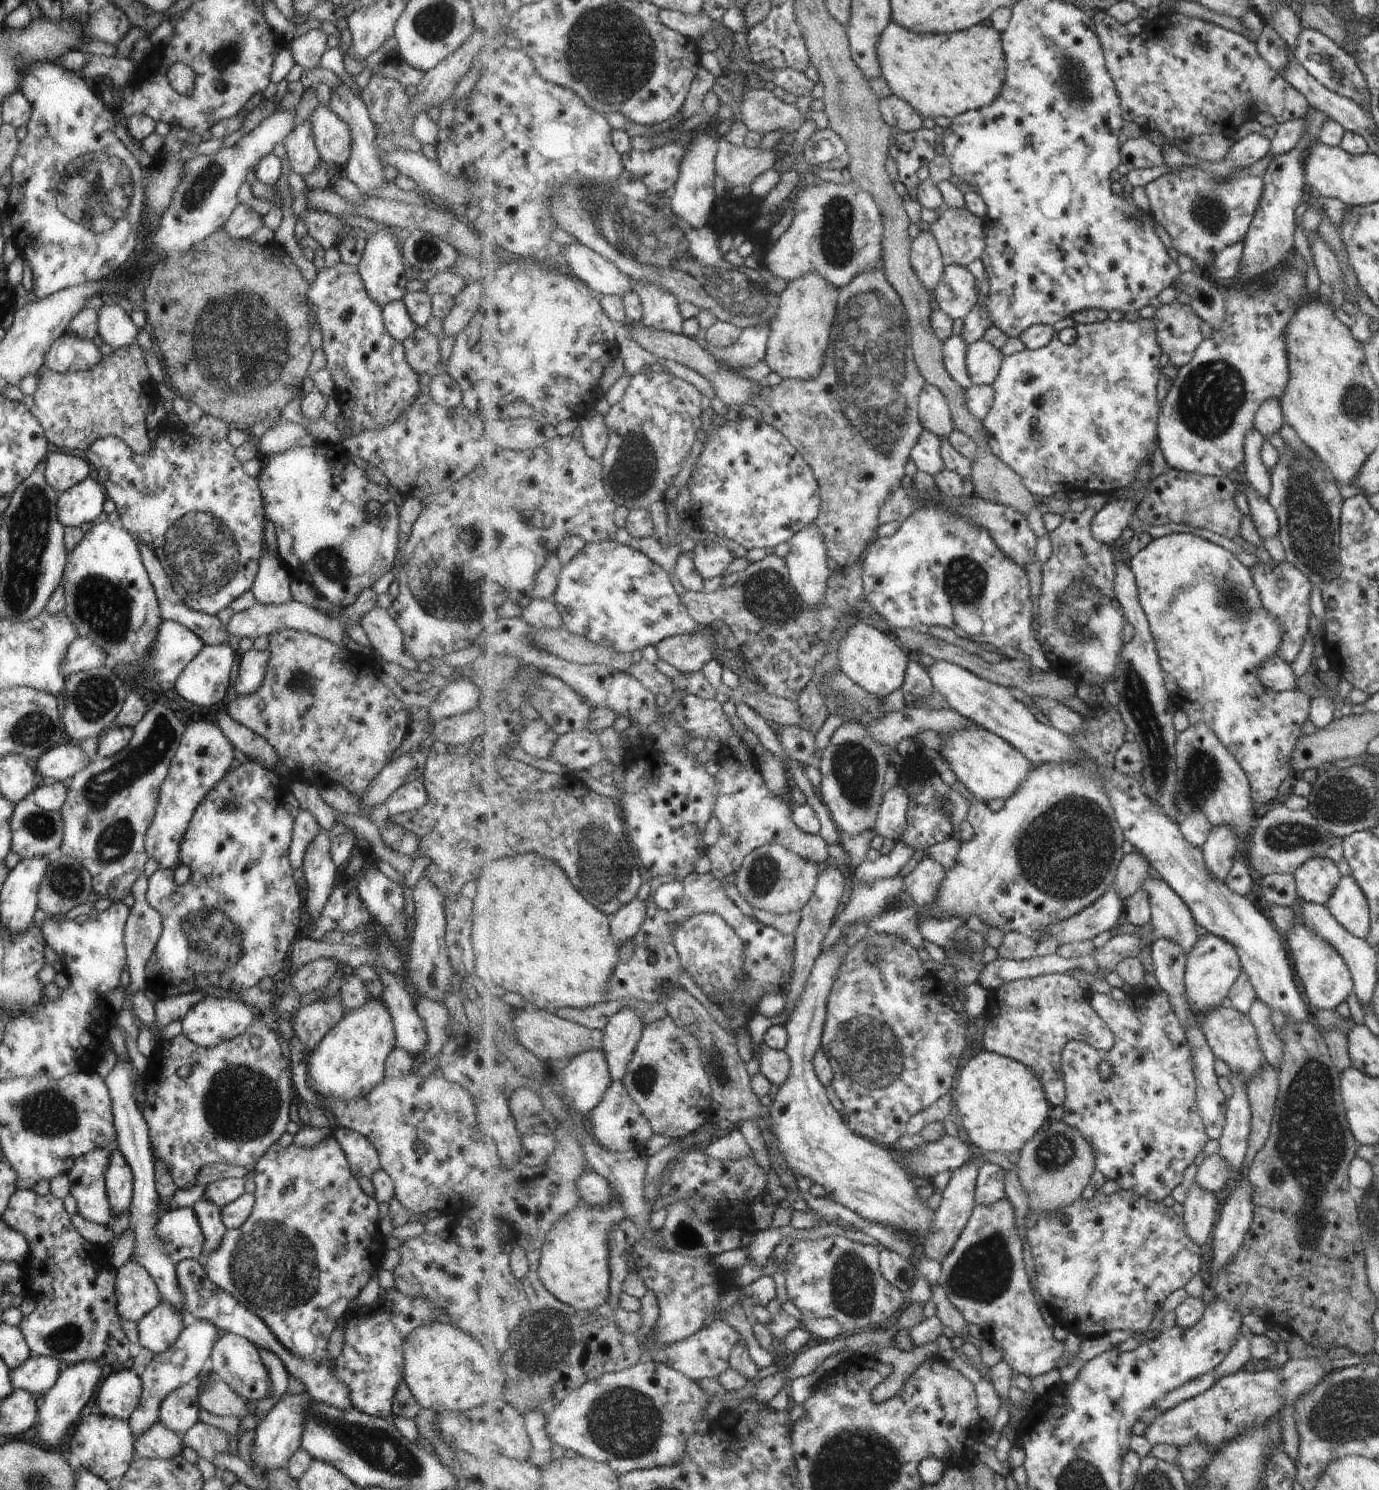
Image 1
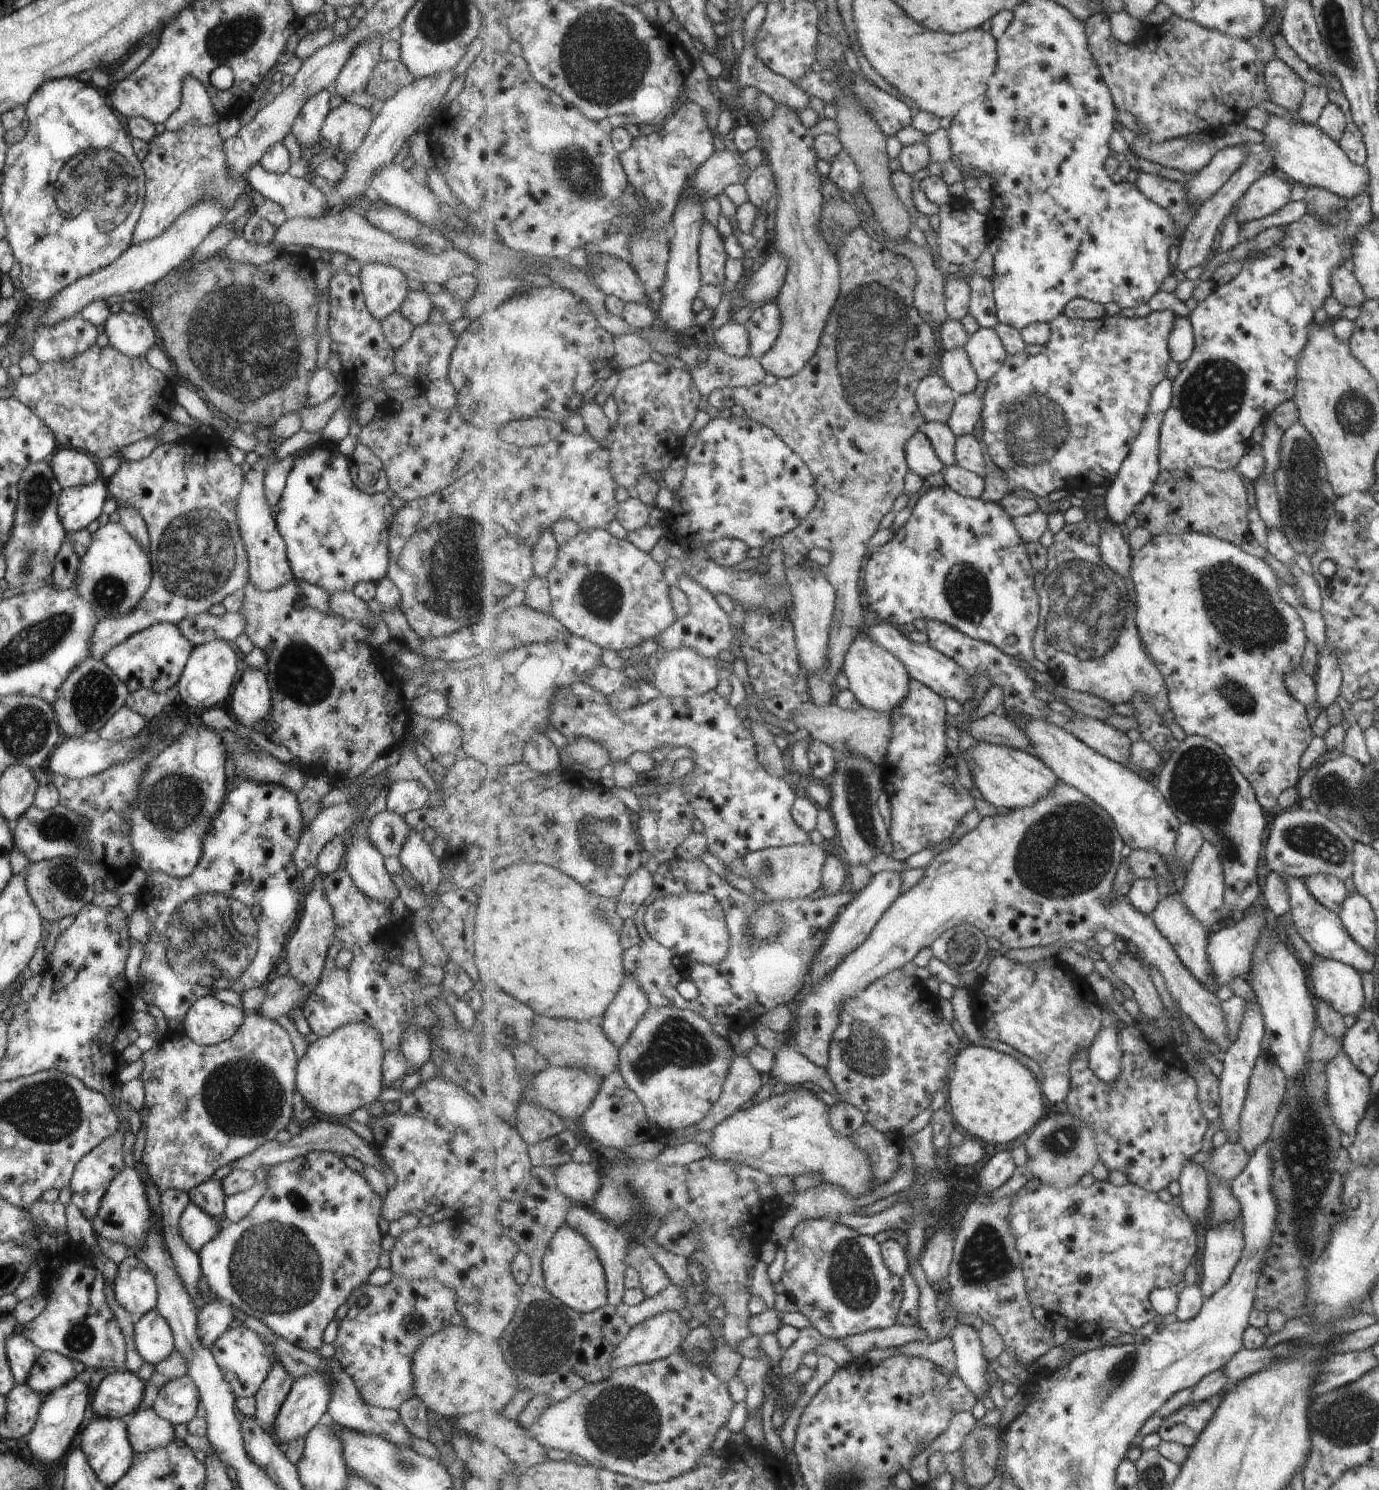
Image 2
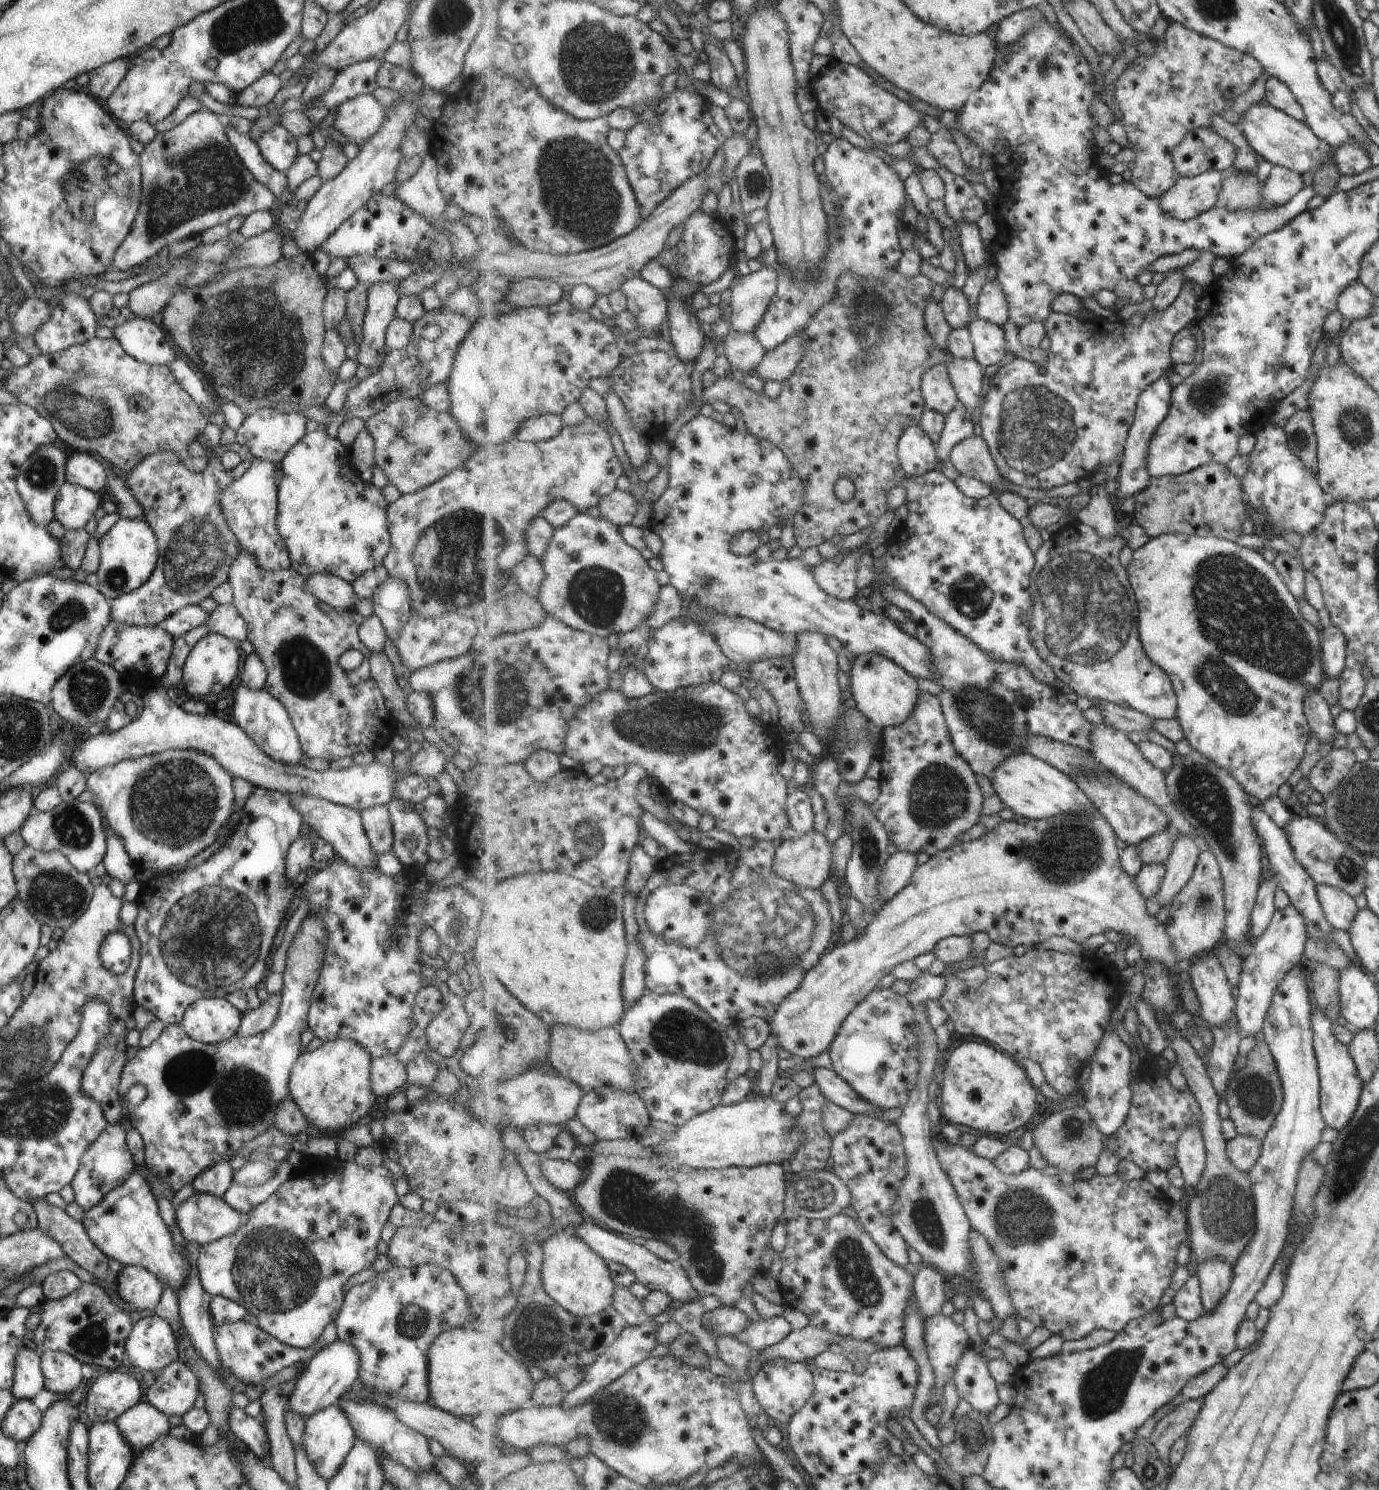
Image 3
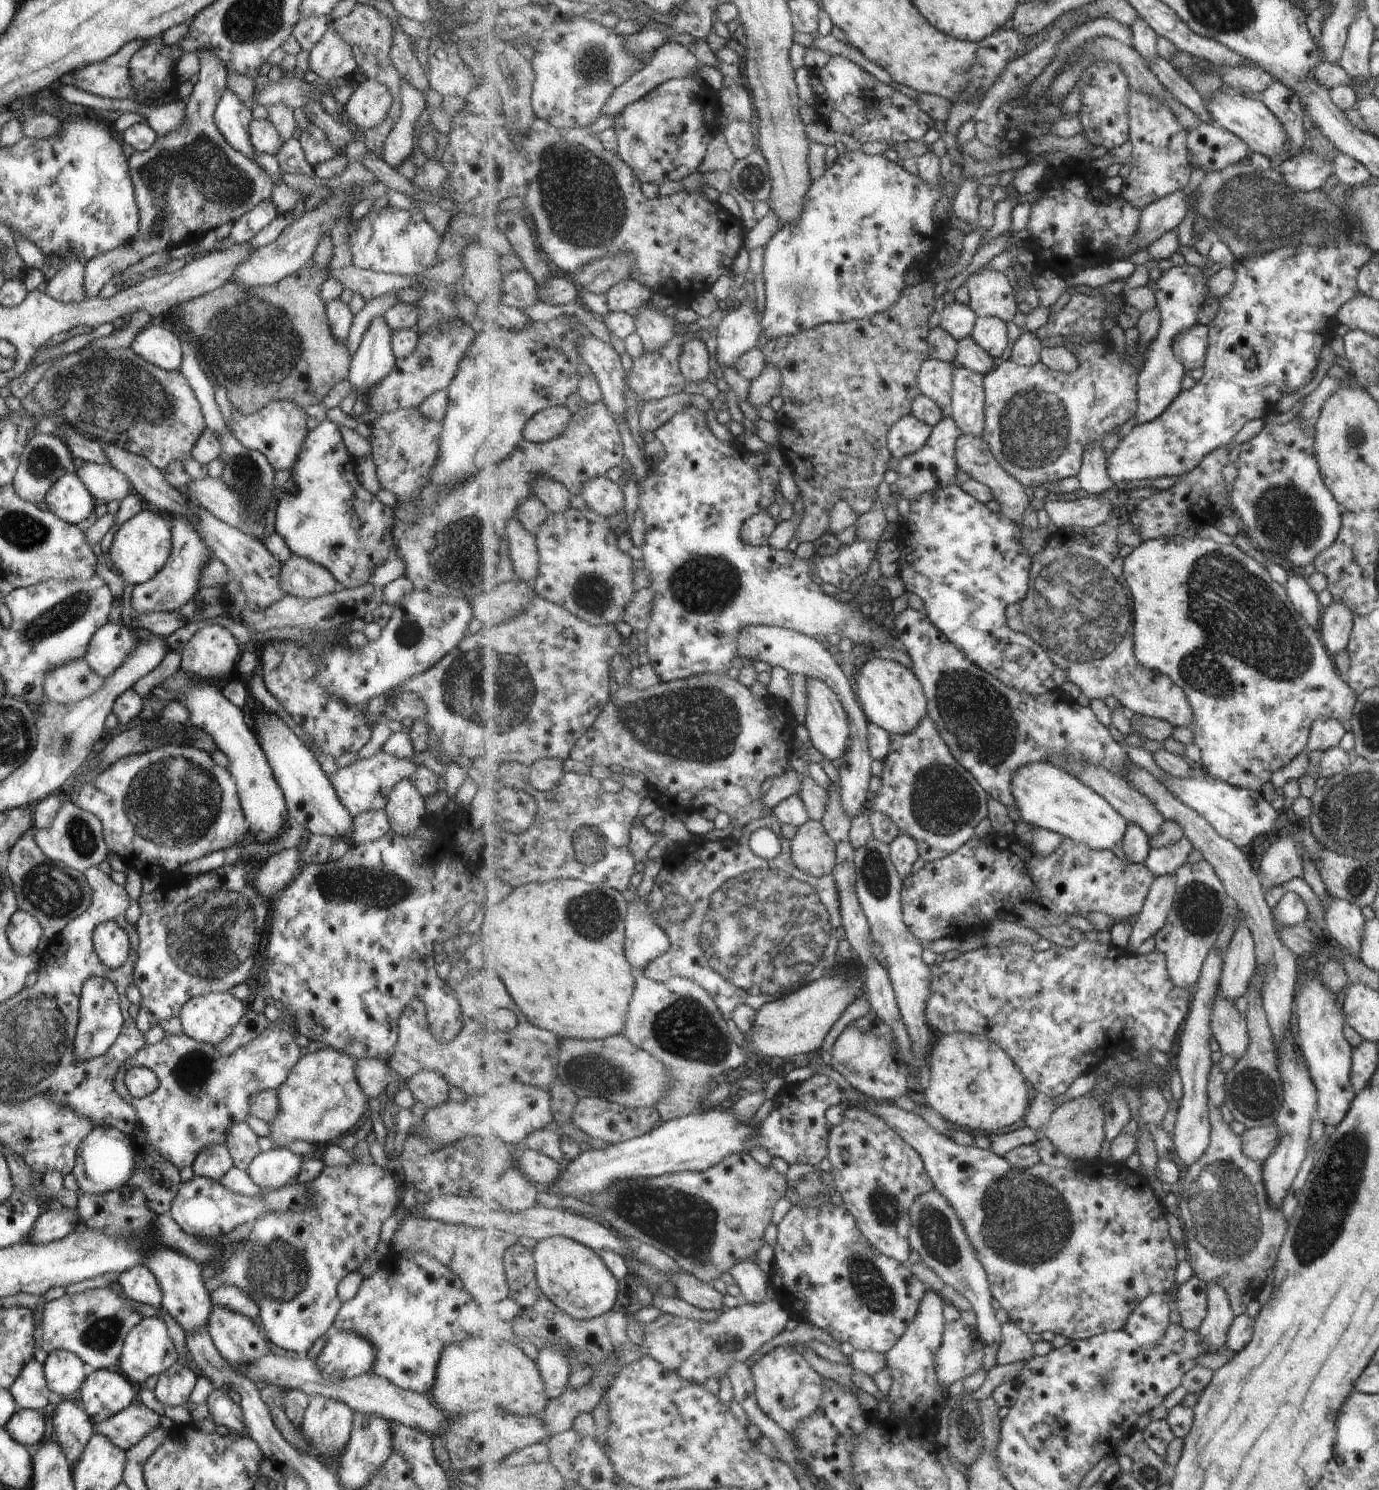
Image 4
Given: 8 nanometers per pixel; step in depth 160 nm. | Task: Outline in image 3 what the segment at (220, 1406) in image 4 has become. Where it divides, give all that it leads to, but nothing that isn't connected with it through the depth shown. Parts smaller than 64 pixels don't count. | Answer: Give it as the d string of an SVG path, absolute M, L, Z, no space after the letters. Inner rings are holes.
M231 1407L228 1410L226 1423L228 1429L258 1459L269 1458L270 1444L259 1418L247 1415L243 1409Z

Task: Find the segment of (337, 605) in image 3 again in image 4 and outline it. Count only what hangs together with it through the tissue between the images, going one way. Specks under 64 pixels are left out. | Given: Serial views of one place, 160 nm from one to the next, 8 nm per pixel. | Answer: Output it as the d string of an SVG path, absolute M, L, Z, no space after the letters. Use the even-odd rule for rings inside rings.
M291 555L280 568L279 588L292 597L320 597L344 588L323 565Z

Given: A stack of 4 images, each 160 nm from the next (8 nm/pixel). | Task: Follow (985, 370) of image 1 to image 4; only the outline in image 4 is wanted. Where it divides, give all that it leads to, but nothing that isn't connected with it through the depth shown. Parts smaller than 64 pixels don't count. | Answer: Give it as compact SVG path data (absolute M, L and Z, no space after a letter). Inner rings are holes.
M978 317L974 331L971 333L979 346L1000 362L1009 346L1007 324L999 317Z

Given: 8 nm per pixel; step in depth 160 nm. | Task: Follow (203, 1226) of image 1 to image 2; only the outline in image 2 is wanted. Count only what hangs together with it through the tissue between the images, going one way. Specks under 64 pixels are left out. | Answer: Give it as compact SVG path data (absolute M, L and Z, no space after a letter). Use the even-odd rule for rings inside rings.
M203 1181L187 1191L191 1203L198 1206L203 1212L212 1216L216 1221L224 1220L224 1194L220 1181Z

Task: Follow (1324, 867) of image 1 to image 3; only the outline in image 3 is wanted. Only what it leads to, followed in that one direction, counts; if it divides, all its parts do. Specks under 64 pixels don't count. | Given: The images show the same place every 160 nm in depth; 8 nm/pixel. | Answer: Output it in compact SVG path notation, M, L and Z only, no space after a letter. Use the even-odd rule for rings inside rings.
M1316 885L1314 891L1321 912L1328 923L1337 931L1346 932L1356 913L1353 898L1337 887L1327 885Z

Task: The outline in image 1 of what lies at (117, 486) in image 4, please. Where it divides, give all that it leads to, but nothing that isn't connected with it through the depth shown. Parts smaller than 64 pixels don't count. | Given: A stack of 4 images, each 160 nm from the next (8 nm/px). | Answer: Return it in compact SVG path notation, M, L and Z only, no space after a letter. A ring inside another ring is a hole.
M62 451L47 453L40 469L47 484L60 493L83 480L89 474L91 466L85 460Z

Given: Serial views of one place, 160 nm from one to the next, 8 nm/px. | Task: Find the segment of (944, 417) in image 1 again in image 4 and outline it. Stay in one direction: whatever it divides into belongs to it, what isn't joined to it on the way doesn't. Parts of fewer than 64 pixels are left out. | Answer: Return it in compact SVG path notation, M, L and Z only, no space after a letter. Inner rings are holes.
M933 358L923 363L918 374L922 394L935 399L942 409L950 408L952 403L955 367L955 364Z

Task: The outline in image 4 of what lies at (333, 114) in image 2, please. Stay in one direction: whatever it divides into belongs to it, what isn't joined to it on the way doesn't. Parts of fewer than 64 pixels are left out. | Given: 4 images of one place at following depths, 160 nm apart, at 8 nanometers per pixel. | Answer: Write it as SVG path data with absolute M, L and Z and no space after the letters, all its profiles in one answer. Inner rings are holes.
M365 79L352 89L343 107L351 122L367 130L385 120L391 102L387 87Z

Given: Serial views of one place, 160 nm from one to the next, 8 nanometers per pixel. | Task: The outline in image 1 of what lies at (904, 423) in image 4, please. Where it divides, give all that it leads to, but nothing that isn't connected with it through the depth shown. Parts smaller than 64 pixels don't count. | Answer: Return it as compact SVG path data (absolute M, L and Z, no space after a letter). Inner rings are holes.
M926 429L914 446L911 460L920 468L932 476L937 475L946 468L946 462L942 457L942 437Z

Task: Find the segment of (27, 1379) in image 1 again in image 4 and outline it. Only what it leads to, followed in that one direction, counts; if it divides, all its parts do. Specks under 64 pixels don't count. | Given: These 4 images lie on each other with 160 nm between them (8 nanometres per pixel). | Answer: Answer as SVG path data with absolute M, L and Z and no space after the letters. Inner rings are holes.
M63 1349L48 1353L42 1364L48 1390L61 1394L65 1398L72 1398L85 1378L83 1364L84 1362L78 1356Z

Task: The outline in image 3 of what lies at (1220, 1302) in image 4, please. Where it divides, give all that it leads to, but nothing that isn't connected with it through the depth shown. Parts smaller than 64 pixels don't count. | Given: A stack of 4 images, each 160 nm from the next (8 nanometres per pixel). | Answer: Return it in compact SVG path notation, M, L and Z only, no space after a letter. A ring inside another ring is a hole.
M1215 1257L1197 1264L1196 1275L1202 1286L1204 1307L1214 1311L1230 1291L1234 1278L1234 1266L1223 1257Z

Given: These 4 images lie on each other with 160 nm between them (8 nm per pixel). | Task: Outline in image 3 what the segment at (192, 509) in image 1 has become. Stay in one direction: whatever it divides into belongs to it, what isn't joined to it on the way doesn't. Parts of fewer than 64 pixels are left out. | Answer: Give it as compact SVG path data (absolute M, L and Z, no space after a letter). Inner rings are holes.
M157 451L149 454L149 456L143 457L130 471L126 472L126 485L130 488L132 495L135 500L139 503L141 510L143 511L142 518L151 527L151 530L155 533L156 550L159 554L156 556L155 568L151 571L148 579L140 584L136 589L129 591L128 593L122 594L121 596L115 597L108 601L109 609L109 620L113 623L121 623L124 625L139 625L139 626L155 626L158 622L161 622L166 616L173 614L176 610L187 605L197 605L198 602L205 597L209 597L214 588L217 588L222 582L228 579L228 570L231 566L232 561L236 559L236 556L240 553L240 544L236 539L236 536L231 532L231 529L227 526L226 520L222 515L219 501L218 492L225 488L228 484L231 484L234 480L231 479L228 471L219 460L219 457L213 457L208 454L207 462L205 466L199 472L191 472L184 464L184 462L178 457L177 453Z

